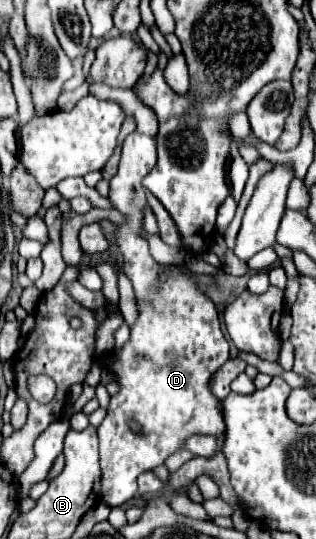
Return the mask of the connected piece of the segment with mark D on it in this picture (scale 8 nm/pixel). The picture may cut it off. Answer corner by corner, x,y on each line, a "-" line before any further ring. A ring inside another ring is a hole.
132,132
126,136
122,144
122,156
118,174
110,180
110,202
116,210
120,210
128,222
118,228
116,240
124,254
124,270
126,276
132,280
136,298
138,298
138,310
140,316
136,320
136,326
130,330
130,340
126,346
116,352
112,358
106,360
106,368
114,370
116,380
120,382
120,392
112,396
108,414
98,426
98,438
100,438
100,462
102,462
102,500
110,506
122,506
130,498
136,496
136,478
152,468
158,468
166,462
168,456
180,452
190,436
212,436
216,440
224,440
226,428
222,415
222,402
210,392
208,380
216,368
220,368
228,358
228,342
222,334
218,312
210,298
206,298
198,288
196,282
190,280
186,274
182,274
174,266
162,266
158,264
150,252
146,240
140,236
142,228
142,206
146,204
146,194
140,184
140,180
156,166
156,138
142,136
140,132
-
152,284
160,286
160,292
156,294
152,290
-
134,418
142,424
144,438
138,438
128,428
128,420

